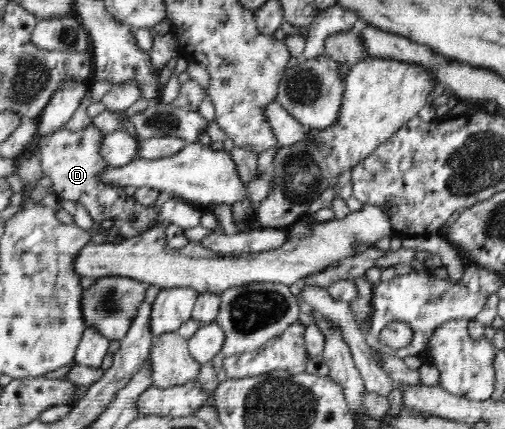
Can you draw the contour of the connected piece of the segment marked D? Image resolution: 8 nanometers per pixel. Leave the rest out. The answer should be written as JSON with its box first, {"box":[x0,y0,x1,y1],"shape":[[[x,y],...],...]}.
{"box":[36,123,158,237],"shape":[[[91,123],[77,132],[70,131],[65,127],[59,128],[56,132],[40,137],[36,148],[44,175],[52,182],[52,189],[62,200],[66,199],[81,203],[84,209],[89,212],[94,222],[98,225],[103,221],[111,219],[113,225],[108,229],[109,235],[121,237],[133,237],[137,235],[135,229],[141,225],[149,225],[147,230],[153,227],[156,222],[158,209],[151,206],[141,205],[125,194],[121,186],[107,184],[102,181],[102,174],[108,169],[105,159],[101,156],[101,141],[105,133]]]}

